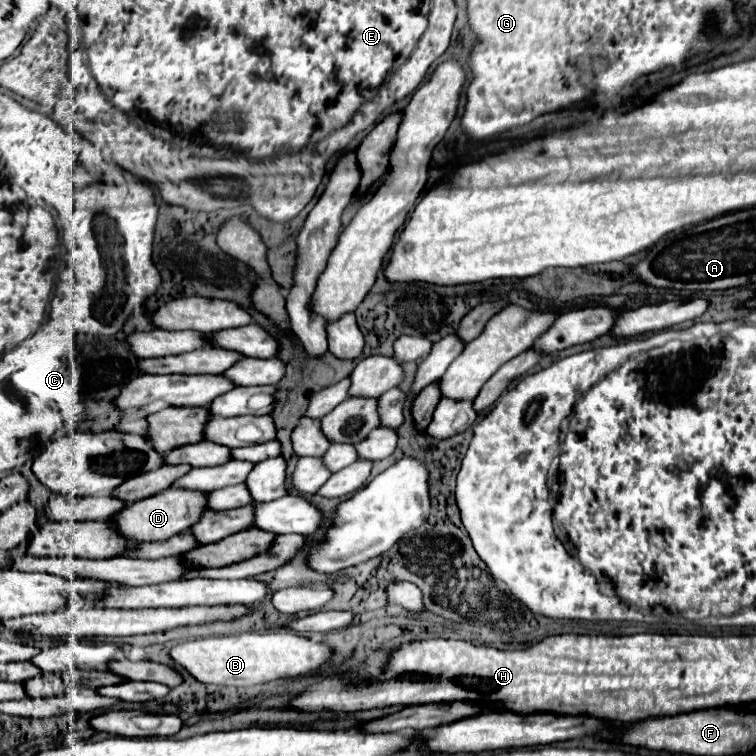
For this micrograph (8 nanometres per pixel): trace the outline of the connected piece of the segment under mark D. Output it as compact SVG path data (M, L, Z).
M173 486L167 492L161 492L159 496L151 496L147 500L139 500L135 504L125 506L117 514L117 528L123 536L131 536L131 540L161 542L161 540L169 540L179 532L187 532L193 524L199 522L205 510L207 510L207 492Z

